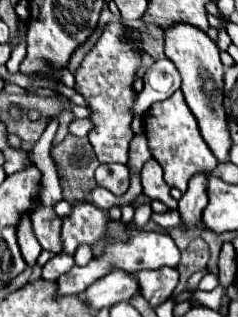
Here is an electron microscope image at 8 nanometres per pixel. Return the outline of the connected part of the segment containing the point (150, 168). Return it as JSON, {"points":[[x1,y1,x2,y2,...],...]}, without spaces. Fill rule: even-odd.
{"points":[[149,159,141,169,141,185,143,193,149,199,163,201,169,209,177,207,177,201,169,195,169,185,163,181,163,169,155,159]]}

